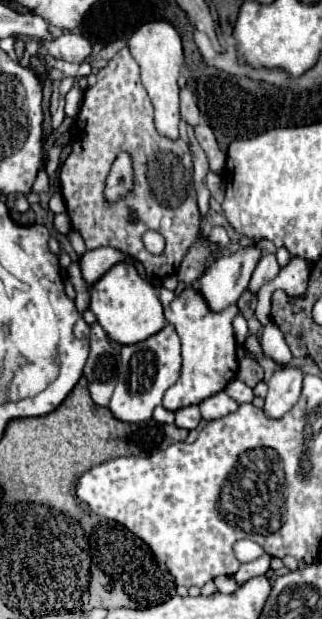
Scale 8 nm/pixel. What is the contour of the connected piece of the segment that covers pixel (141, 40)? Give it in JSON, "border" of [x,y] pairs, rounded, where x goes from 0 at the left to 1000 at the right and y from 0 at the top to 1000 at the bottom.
{"border":[[[463,36],[425,45],[401,61],[401,81],[438,110],[438,132],[481,174],[481,207],[525,226],[556,223],[556,139],[550,126],[568,110],[568,78],[550,48],[525,36]]]}

